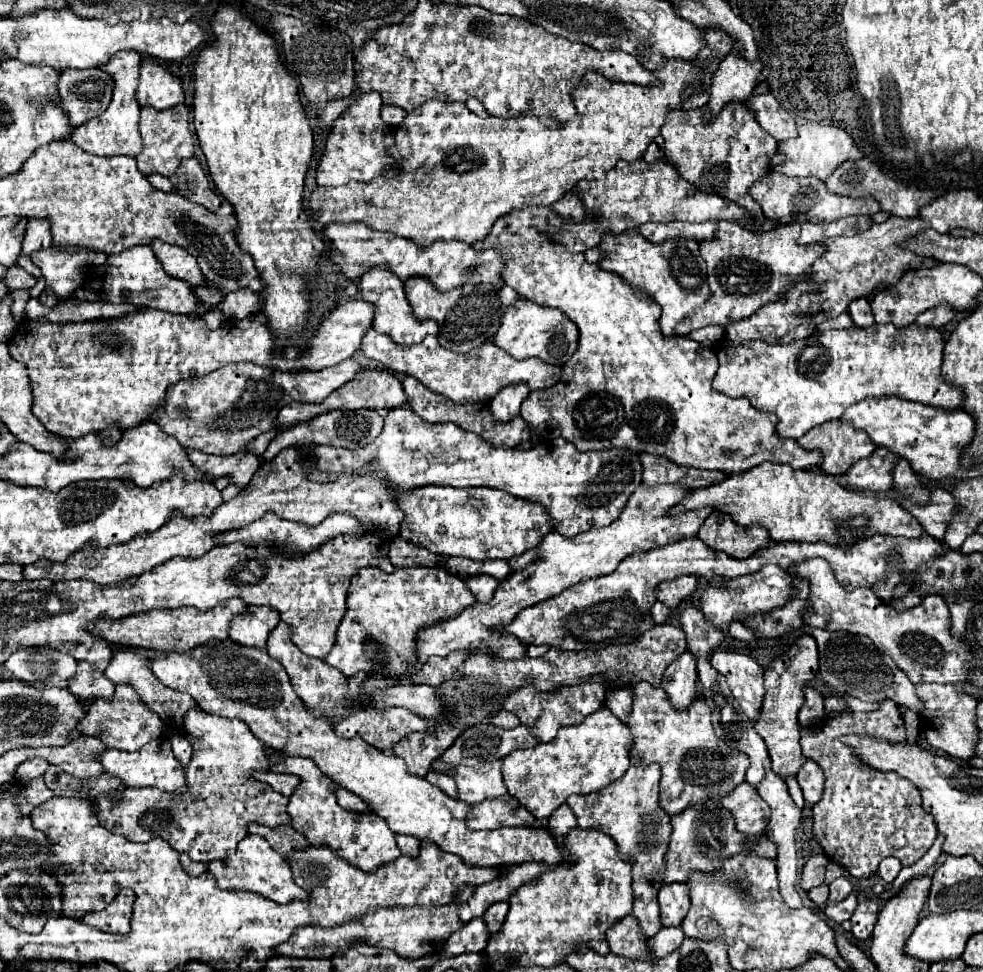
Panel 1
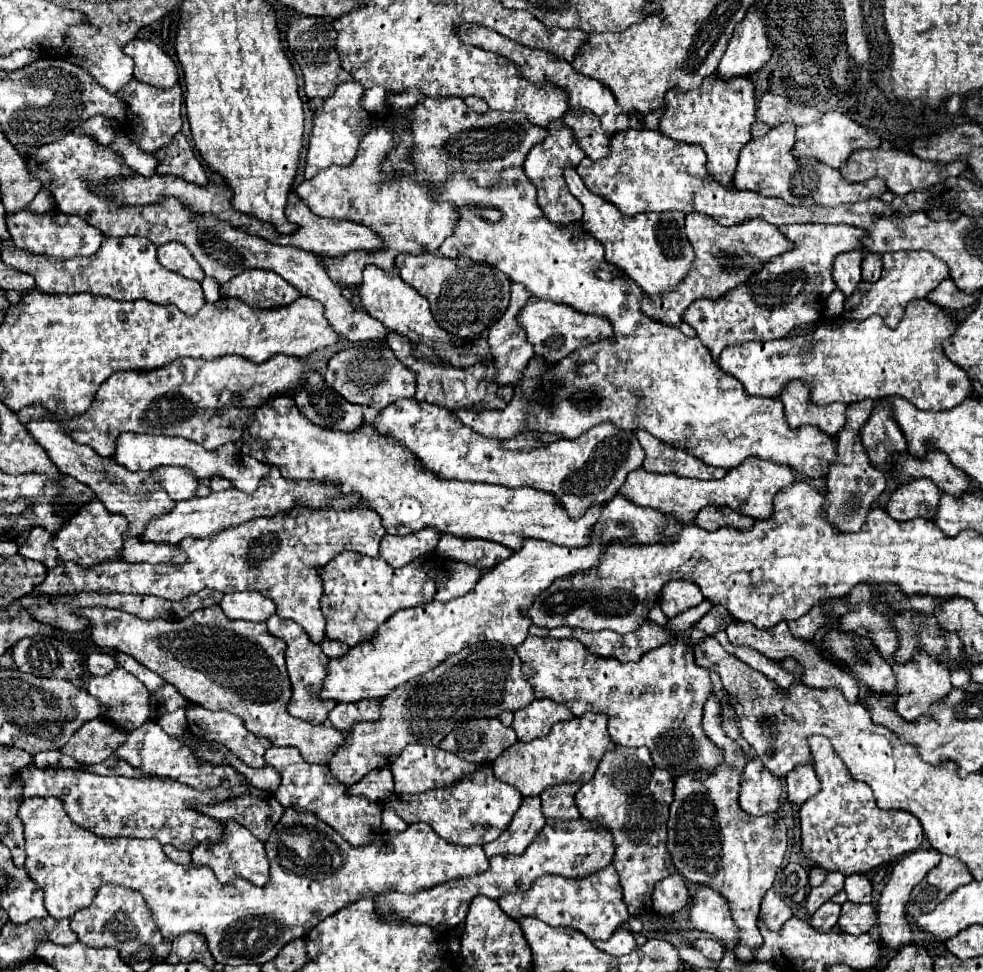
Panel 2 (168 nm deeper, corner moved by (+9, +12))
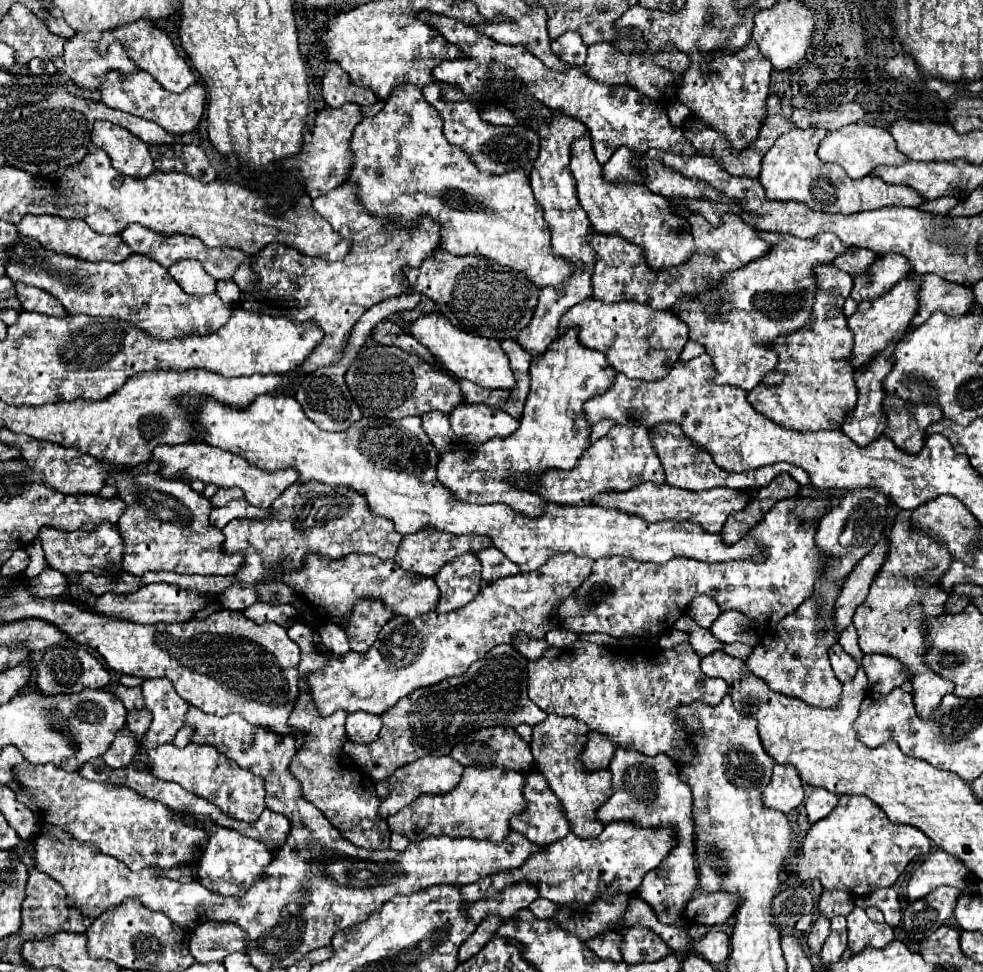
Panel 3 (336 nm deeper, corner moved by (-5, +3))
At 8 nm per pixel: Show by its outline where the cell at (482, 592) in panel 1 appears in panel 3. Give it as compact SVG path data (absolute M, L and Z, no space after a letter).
M465 553L447 561L433 579L441 589L441 599L437 605L439 613L465 607L479 595L483 587L481 565L473 553Z

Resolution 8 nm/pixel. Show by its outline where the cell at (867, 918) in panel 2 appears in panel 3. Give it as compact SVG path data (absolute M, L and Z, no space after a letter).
M855 909L847 915L849 949L853 953L865 947L883 947L893 939L893 929L887 923L875 923L865 915L865 909Z

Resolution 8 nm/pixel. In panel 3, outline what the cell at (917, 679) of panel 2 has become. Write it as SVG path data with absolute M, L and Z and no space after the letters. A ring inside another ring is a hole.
M901 511L891 529L891 547L887 561L883 563L881 571L871 583L867 599L857 607L853 615L853 625L859 633L859 647L863 653L889 655L905 665L913 683L915 709L923 721L931 719L931 713L935 713L941 699L947 693L953 693L955 689L955 685L949 679L933 673L931 667L925 663L925 621L929 617L943 615L945 601L949 597L941 589L935 589L931 581L935 581L935 573L943 573L943 569L947 569L949 561L949 551L943 549L943 545L935 545L935 541L927 539L927 535L911 531L909 511ZM919 573L931 573L931 577L927 577L927 581L919 581Z

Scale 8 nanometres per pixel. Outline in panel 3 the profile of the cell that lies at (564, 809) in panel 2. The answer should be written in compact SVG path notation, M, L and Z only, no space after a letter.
M549 713L543 723L533 727L531 739L531 753L535 757L537 769L543 773L551 791L561 801L571 831L579 837L595 837L603 831L603 825L595 821L595 809L599 809L599 805L607 801L607 793L611 793L609 769L605 769L603 773L583 773L583 769L579 769L577 757L583 741L587 741L587 733L587 725L583 725L575 717L559 717L557 713Z

